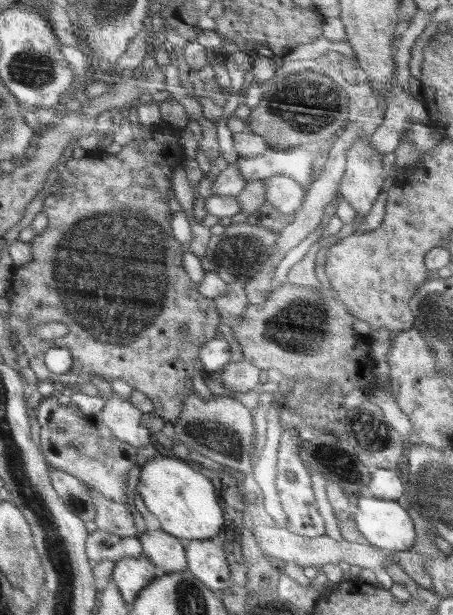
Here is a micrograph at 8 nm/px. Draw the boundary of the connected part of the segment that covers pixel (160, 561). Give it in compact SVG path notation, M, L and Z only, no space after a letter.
M162 529L147 530L140 536L143 556L147 557L162 573L188 570L186 548L180 539Z

